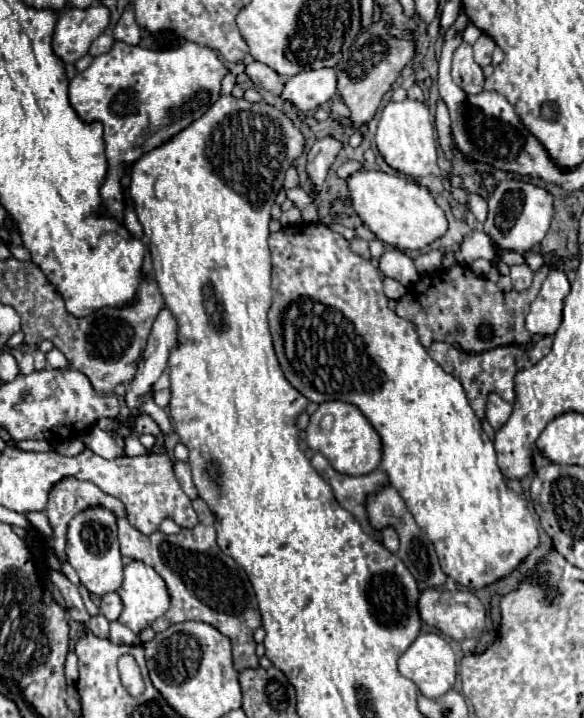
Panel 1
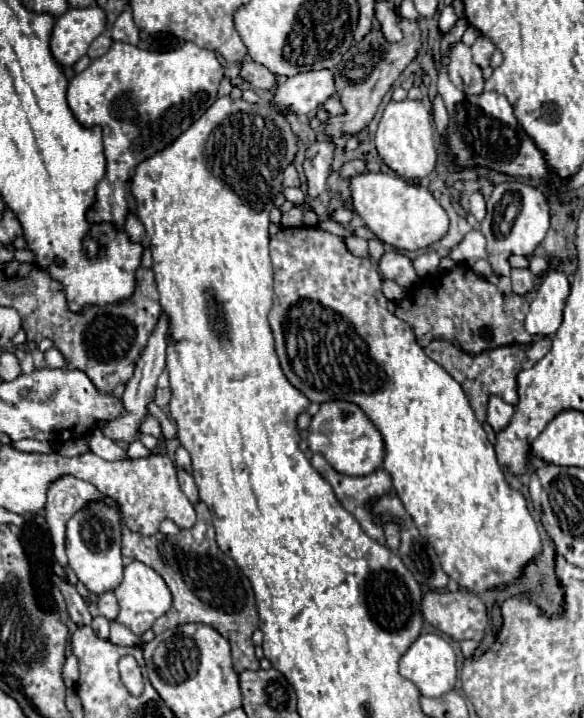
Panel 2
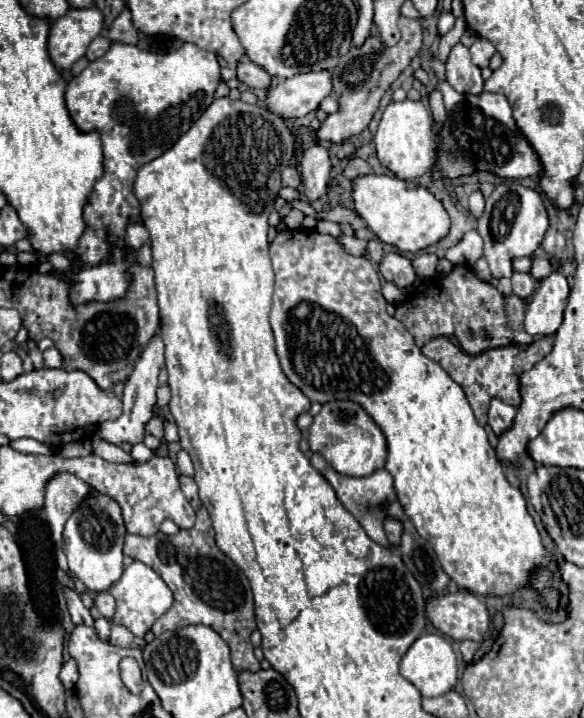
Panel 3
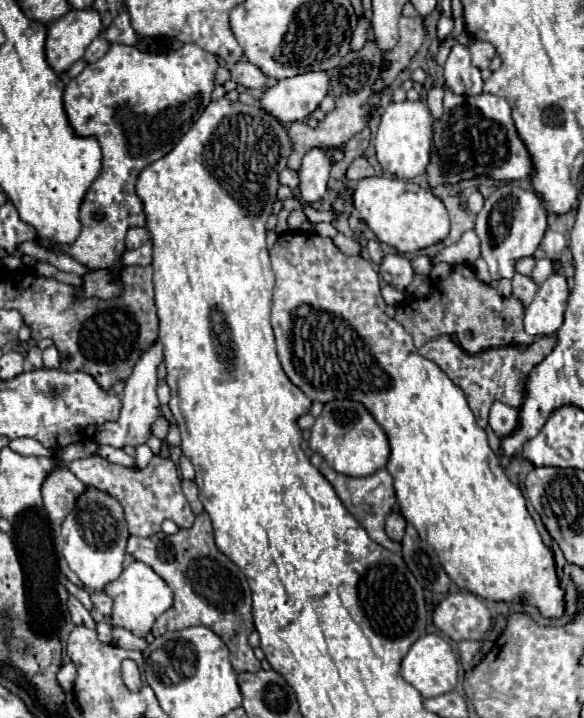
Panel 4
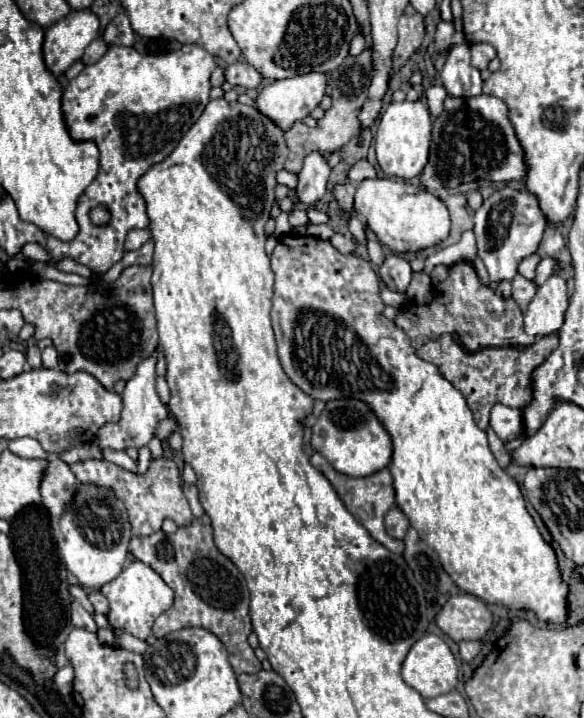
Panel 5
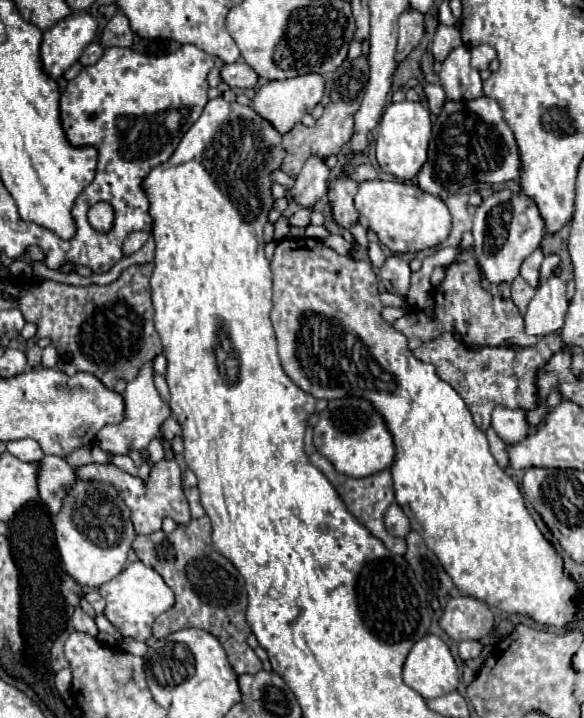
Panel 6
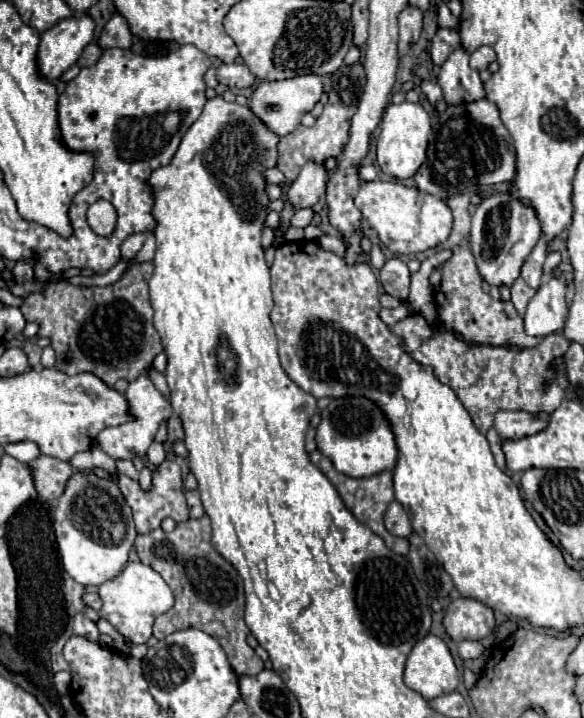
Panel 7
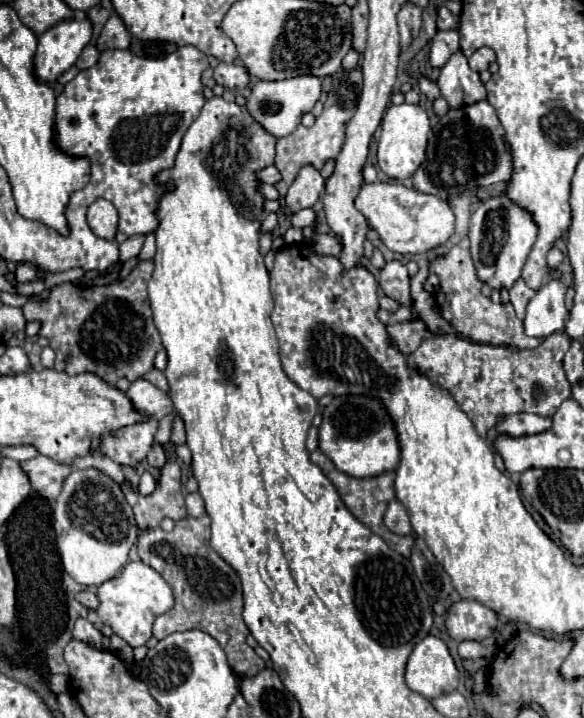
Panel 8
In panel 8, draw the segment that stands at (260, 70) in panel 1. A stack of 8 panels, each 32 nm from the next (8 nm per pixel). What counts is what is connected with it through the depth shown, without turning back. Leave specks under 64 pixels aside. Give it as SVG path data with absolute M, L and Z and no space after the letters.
M218 64L214 68L214 80L216 84L228 88L228 90L240 90L250 84L250 74L242 64Z

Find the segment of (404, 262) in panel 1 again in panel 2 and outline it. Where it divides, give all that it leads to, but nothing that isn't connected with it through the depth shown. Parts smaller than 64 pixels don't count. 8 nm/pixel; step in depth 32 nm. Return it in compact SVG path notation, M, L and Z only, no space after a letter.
M386 252L380 258L380 274L388 280L394 280L402 288L410 288L416 284L418 274L412 266L412 260L400 252Z

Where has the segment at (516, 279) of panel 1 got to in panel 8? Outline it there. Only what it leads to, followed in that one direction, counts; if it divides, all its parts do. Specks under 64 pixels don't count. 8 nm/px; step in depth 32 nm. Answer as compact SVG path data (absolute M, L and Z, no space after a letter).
M520 278L514 286L512 286L512 290L510 290L510 304L514 306L514 310L516 310L516 316L522 320L524 318L524 310L526 310L526 304L530 302L530 298L534 296L536 292L532 290L532 288L528 288L526 286L526 282Z

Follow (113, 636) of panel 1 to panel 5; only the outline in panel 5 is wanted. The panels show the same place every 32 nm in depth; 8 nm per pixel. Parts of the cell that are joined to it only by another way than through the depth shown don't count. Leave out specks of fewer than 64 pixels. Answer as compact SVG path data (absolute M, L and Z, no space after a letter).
M116 630L116 646L118 648L124 648L124 650L130 650L130 652L136 652L136 654L144 654L144 650L148 648L146 642L122 632L122 630Z

